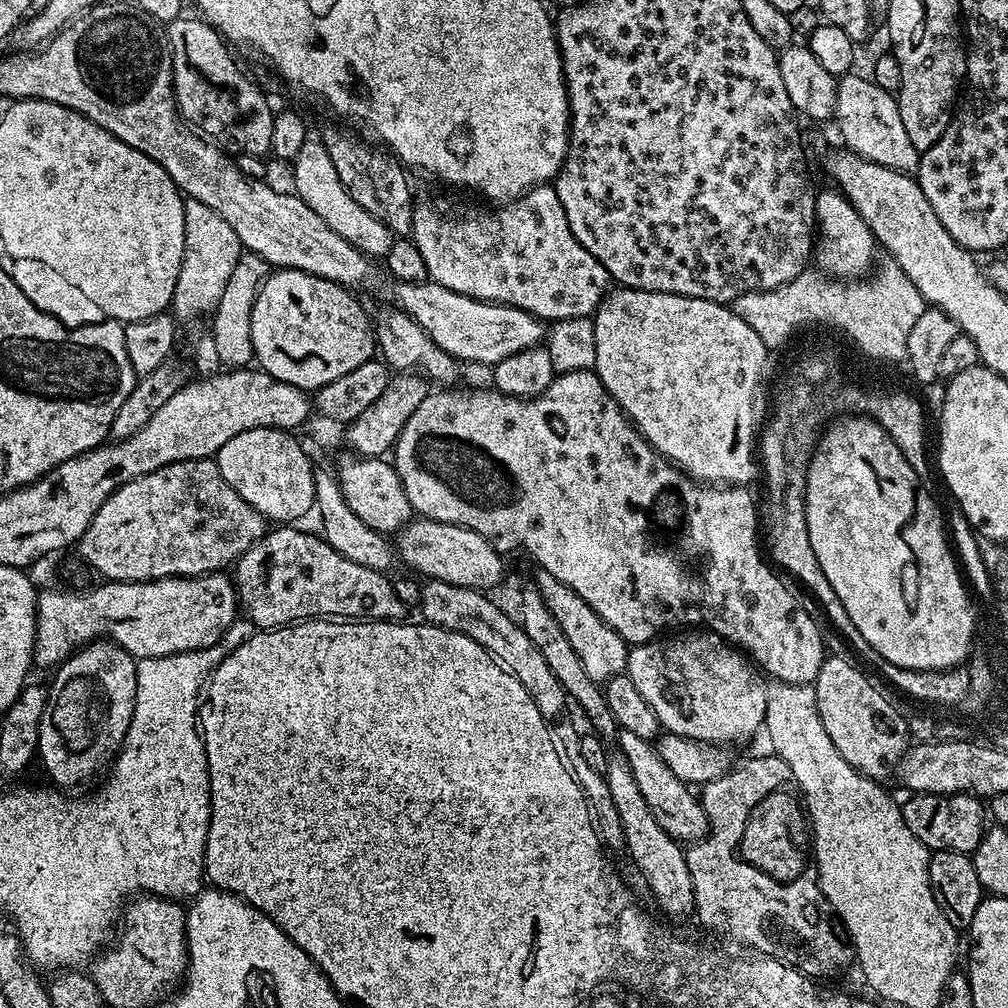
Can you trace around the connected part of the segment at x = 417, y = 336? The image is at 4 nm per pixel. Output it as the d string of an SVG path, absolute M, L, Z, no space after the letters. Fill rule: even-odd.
M384 306L374 316L374 344L384 363L397 373L422 376L436 386L455 385L452 383L460 376L461 365L455 358L446 354L446 350L434 343L426 330L422 330L422 326L400 308Z

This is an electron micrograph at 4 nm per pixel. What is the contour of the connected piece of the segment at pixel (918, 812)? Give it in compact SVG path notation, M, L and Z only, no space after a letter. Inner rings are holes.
M959 792L953 796L930 796L927 794L912 794L907 797L908 801L903 801L900 813L906 822L907 829L910 834L914 834L914 838L918 838L918 842L922 842L932 852L941 852L942 850L954 850L955 852L967 852L969 854L975 852L980 845L981 838L984 837L986 831L986 823L984 824L984 816L986 820L986 808L984 808L979 799L975 796L967 796Z

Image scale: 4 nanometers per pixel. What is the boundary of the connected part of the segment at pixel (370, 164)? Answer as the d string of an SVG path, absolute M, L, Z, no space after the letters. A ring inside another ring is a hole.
M344 132L330 133L323 137L322 143L326 154L330 154L330 162L334 162L335 181L343 186L348 197L358 202L366 214L374 214L378 222L392 231L393 237L407 237L412 230L414 195L408 185L409 173L400 161L391 152L375 152L370 145L360 144L358 137L347 136Z

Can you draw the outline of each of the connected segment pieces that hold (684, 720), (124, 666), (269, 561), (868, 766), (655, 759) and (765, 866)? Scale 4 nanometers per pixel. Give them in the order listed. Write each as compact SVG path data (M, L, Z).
M680 630L649 640L647 644L635 645L628 653L626 674L633 680L638 694L657 715L661 729L721 746L731 745L731 740L744 740L761 731L766 714L765 681L760 681L761 673L757 665L717 632Z
M101 638L73 652L55 669L36 746L39 763L44 763L57 789L79 789L79 784L103 773L120 753L134 714L137 663L122 646Z
M276 526L276 528L269 531L261 540L254 542L250 546L250 550L246 550L240 555L239 560L234 565L234 583L236 586L236 595L238 597L238 608L241 613L248 615L248 620L252 624L257 624L255 627L260 630L271 630L281 626L287 626L297 623L302 620L310 620L313 618L359 618L361 621L365 620L391 620L393 622L400 622L405 619L404 612L406 606L398 598L396 593L396 585L389 577L382 572L375 572L366 566L358 566L358 562L350 562L350 558L346 558L342 554L338 554L338 550L334 550L329 546L323 535L317 534L315 531L303 532L300 526Z
M829 655L818 670L814 681L818 714L822 718L822 726L826 726L826 734L830 734L830 742L838 746L838 754L842 754L842 758L846 758L846 762L850 762L850 766L854 766L854 770L862 775L884 782L891 772L893 775L899 769L900 759L910 747L908 721L886 702L883 691L876 689L849 660L843 656Z
M621 728L618 732L619 744L619 755L623 756L630 766L634 782L638 782L638 790L642 790L646 806L650 806L650 814L658 818L658 826L662 826L666 834L681 842L703 840L708 834L708 819L704 805L701 804L699 795L689 785L684 784L682 778L676 777L670 766L666 766L666 762L662 762L662 758L656 752L655 743Z
M788 790L766 794L766 798L762 798L762 802L754 806L754 810L749 814L740 843L741 849L753 848L754 851L760 852L754 857L756 868L766 873L773 872L781 882L801 875L805 871L804 863L807 860L809 863L810 860L810 824L801 801L793 796Z

